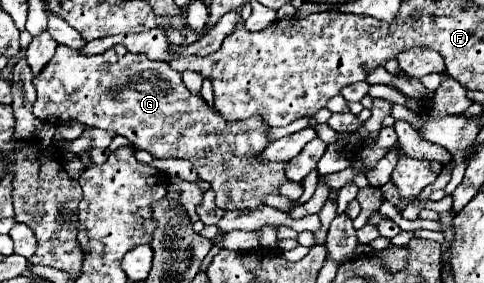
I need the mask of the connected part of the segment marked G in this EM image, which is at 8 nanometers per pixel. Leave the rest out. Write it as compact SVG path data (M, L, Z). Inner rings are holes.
M58 45L54 61L46 65L46 69L34 79L36 87L36 103L34 103L34 115L40 121L54 121L60 125L62 121L78 121L88 127L100 127L106 131L114 131L118 135L128 137L128 141L134 145L134 149L148 151L152 157L166 159L176 157L182 159L182 147L186 147L186 161L190 161L198 173L200 181L206 181L216 191L216 207L220 209L256 209L262 207L262 199L270 193L276 193L282 183L286 183L286 163L258 163L254 157L268 145L268 125L262 125L258 117L252 117L250 121L224 121L220 113L210 107L200 95L192 95L184 83L182 75L176 73L170 65L164 61L152 61L146 55L140 53L126 53L124 57L118 57L114 49L86 57L70 47ZM110 85L122 85L122 97L118 101L110 101L106 97L106 87Z

